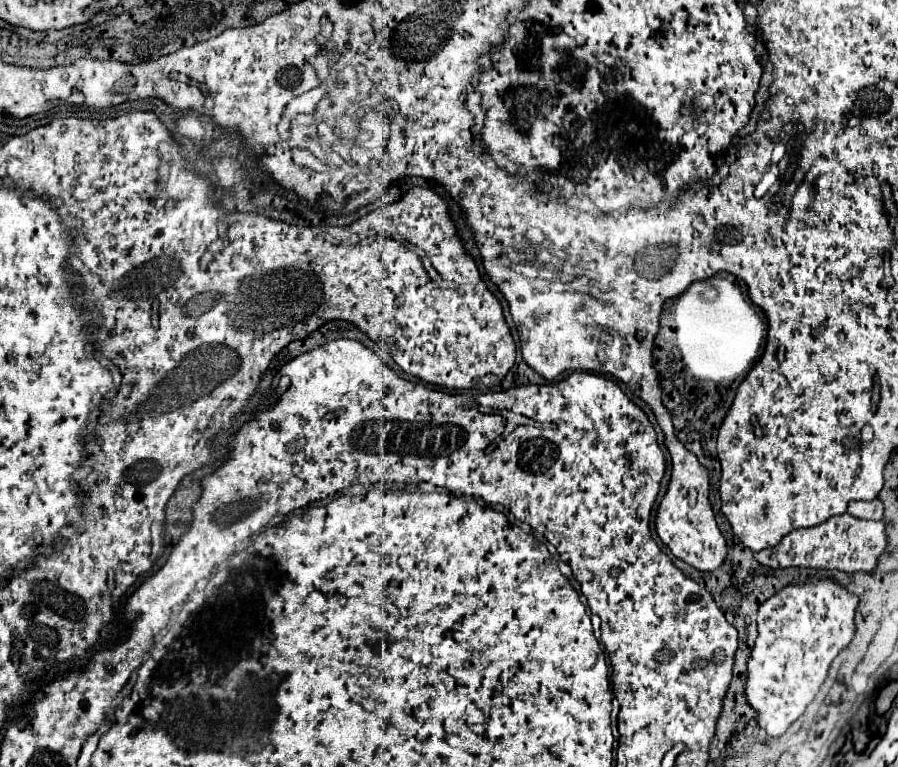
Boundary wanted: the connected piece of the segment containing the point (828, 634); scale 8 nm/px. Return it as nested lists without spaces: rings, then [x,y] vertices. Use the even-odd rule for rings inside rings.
[[[833,579],[805,581],[805,583],[789,583],[765,603],[759,605],[757,611],[757,641],[753,645],[751,657],[747,661],[747,685],[745,685],[745,701],[755,711],[757,725],[769,735],[779,737],[787,731],[787,727],[797,721],[805,707],[815,699],[819,687],[823,685],[831,661],[845,649],[853,635],[855,623],[853,615],[857,609],[859,597],[847,591]]]

